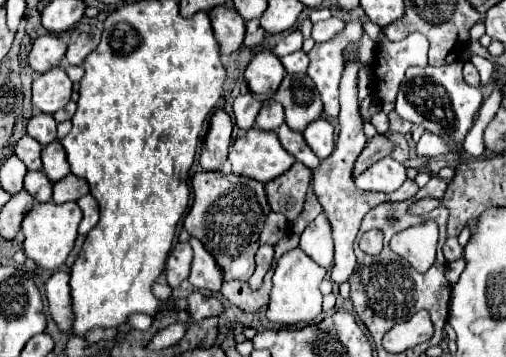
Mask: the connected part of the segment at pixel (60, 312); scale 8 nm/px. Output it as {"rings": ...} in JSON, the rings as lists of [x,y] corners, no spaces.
{"rings":[[[55,271],[45,285],[45,295],[49,301],[49,311],[53,321],[63,331],[71,331],[71,323],[75,321],[75,313],[71,311],[71,289],[69,289],[69,273]]]}

